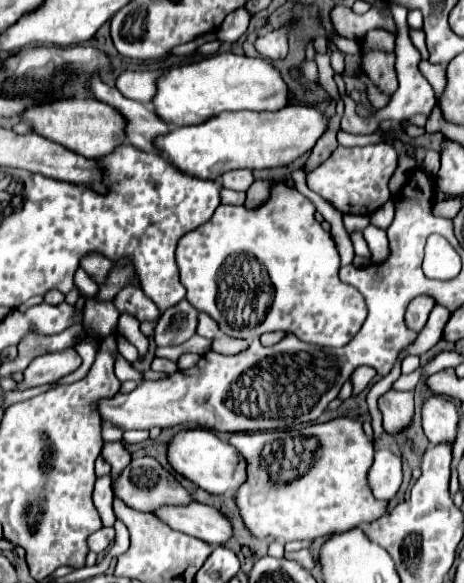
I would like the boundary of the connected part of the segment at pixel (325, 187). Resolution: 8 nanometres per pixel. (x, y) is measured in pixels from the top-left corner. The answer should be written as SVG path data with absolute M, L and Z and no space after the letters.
M386 143L368 147L336 147L334 153L306 177L306 183L314 193L330 201L344 215L372 215L390 199L388 181L396 165L398 153Z

